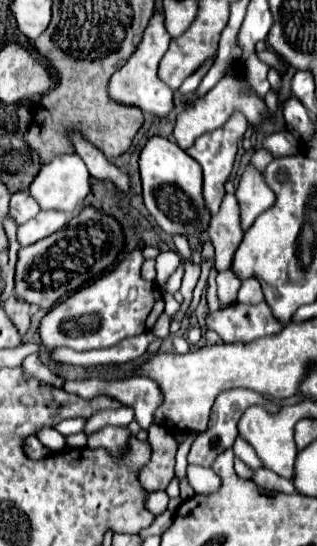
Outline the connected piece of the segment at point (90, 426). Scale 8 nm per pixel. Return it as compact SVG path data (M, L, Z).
M123 406L119 410L103 410L103 412L93 414L87 420L83 432L85 434L93 434L99 428L105 428L105 426L127 426L133 418L135 418L133 416L133 408L129 408L129 406Z

